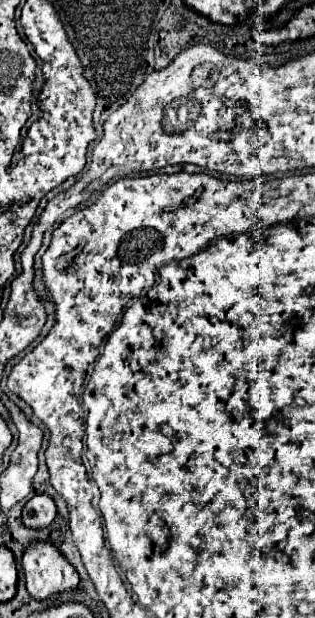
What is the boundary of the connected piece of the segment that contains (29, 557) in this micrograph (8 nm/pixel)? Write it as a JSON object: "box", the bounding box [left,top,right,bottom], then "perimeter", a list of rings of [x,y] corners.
{"box":[24,542,78,602],"perimeter":[[[36,542],[24,550],[24,574],[26,588],[32,598],[44,602],[54,594],[74,592],[78,588],[78,572],[70,562],[48,542]]]}

